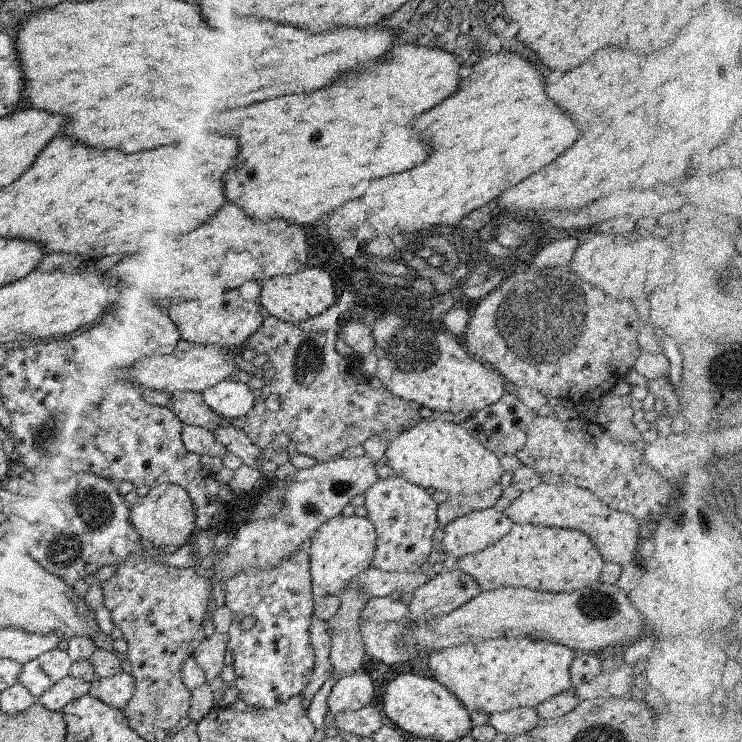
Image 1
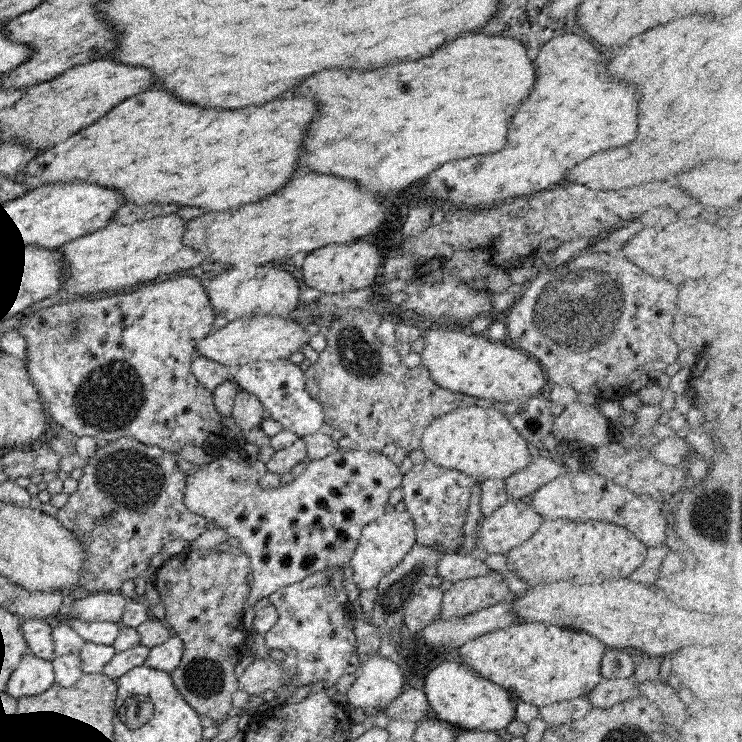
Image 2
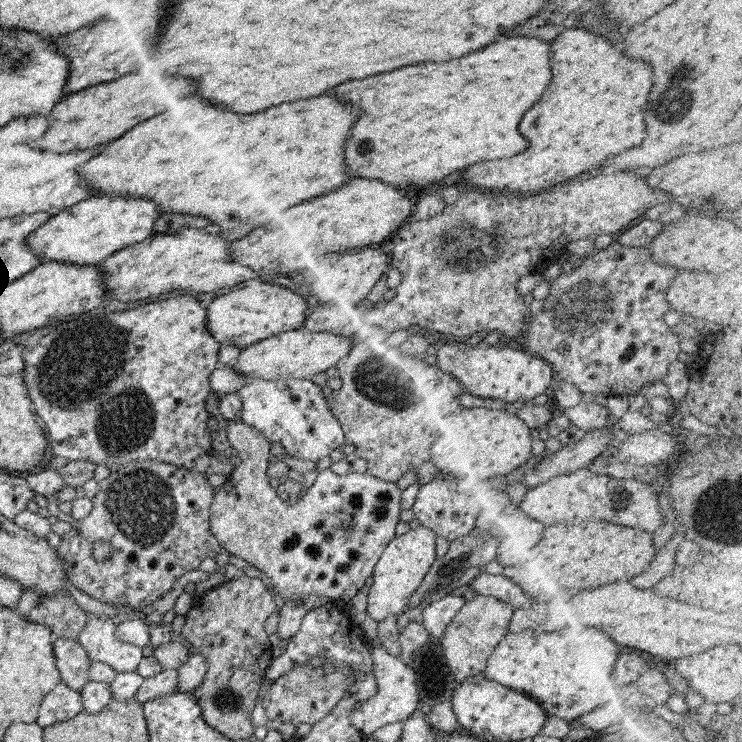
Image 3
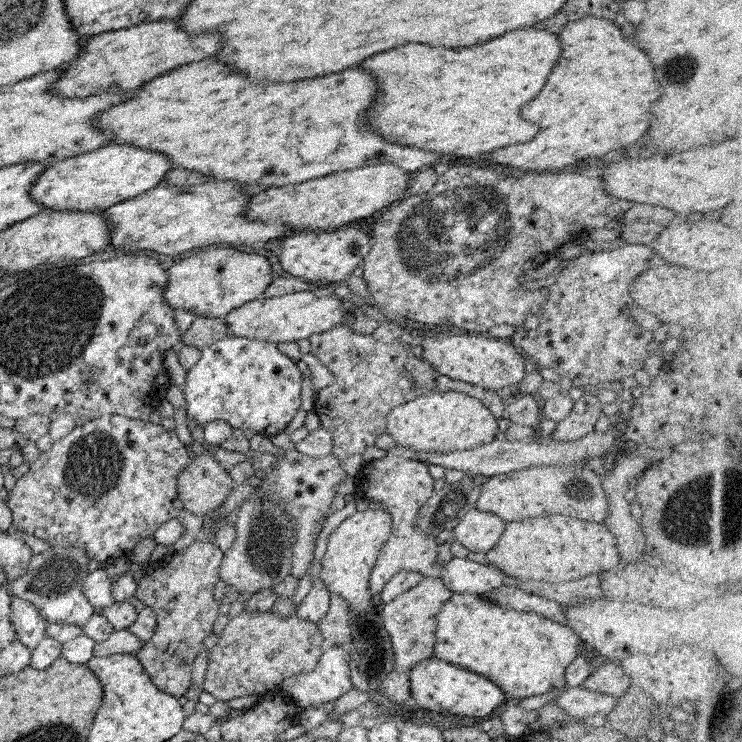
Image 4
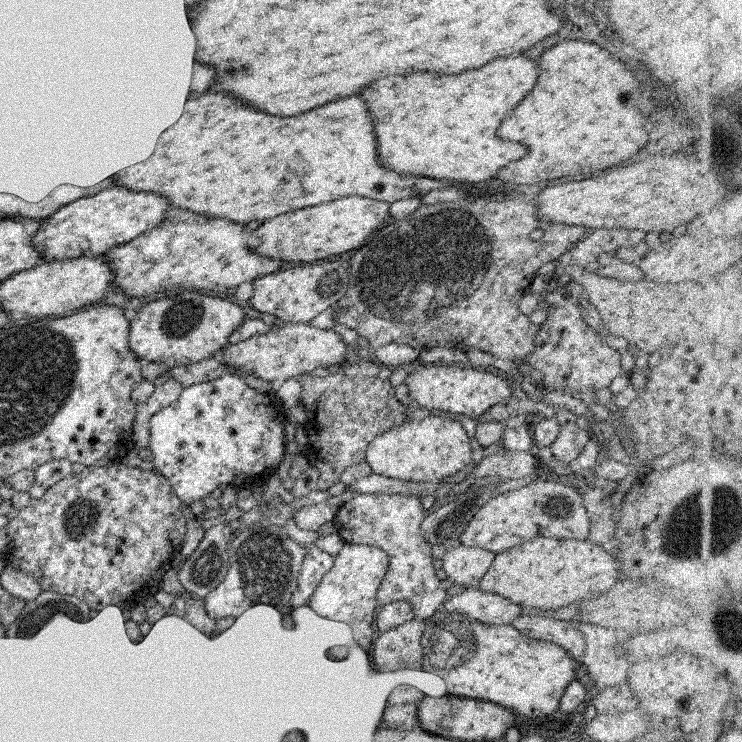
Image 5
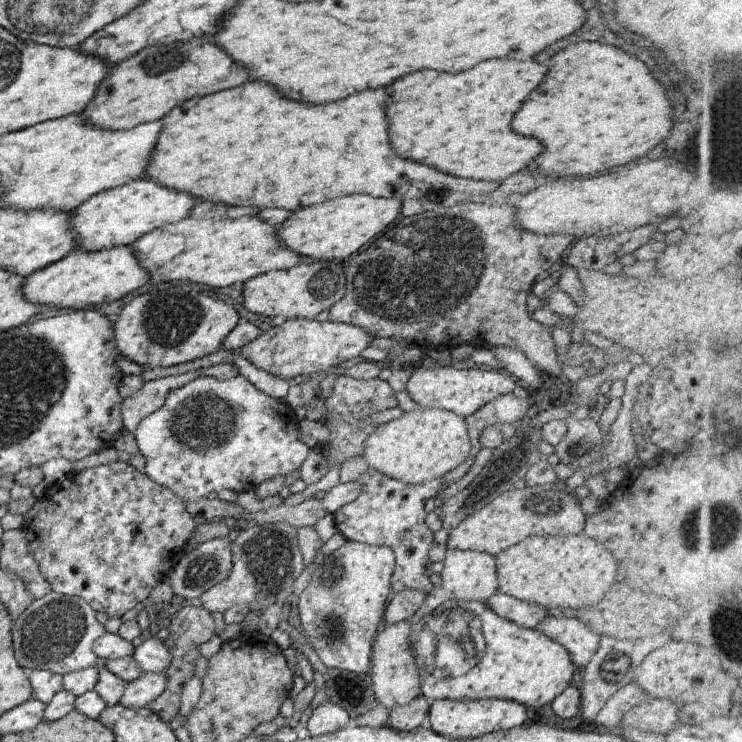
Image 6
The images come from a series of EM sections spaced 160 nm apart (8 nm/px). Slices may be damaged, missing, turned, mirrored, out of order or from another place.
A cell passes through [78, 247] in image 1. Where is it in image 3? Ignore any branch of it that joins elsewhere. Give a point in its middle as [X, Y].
[192, 162]

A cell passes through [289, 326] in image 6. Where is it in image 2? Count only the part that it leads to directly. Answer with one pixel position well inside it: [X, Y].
[272, 338]

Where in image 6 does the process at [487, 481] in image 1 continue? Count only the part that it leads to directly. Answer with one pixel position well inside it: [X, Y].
[426, 444]

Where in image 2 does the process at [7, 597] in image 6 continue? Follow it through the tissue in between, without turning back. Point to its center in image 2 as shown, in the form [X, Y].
[26, 605]

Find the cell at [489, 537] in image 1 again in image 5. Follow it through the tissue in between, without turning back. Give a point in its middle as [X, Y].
[465, 565]

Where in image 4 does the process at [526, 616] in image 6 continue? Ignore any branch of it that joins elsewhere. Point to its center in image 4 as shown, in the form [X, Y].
[462, 577]

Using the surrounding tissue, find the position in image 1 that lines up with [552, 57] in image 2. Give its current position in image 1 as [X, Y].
[505, 64]

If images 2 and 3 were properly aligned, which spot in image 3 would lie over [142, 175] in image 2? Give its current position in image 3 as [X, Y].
[153, 200]

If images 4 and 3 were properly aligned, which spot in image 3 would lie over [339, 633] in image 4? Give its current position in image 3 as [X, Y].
[387, 660]

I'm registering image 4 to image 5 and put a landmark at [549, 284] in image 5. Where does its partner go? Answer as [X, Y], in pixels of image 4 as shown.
[576, 261]

